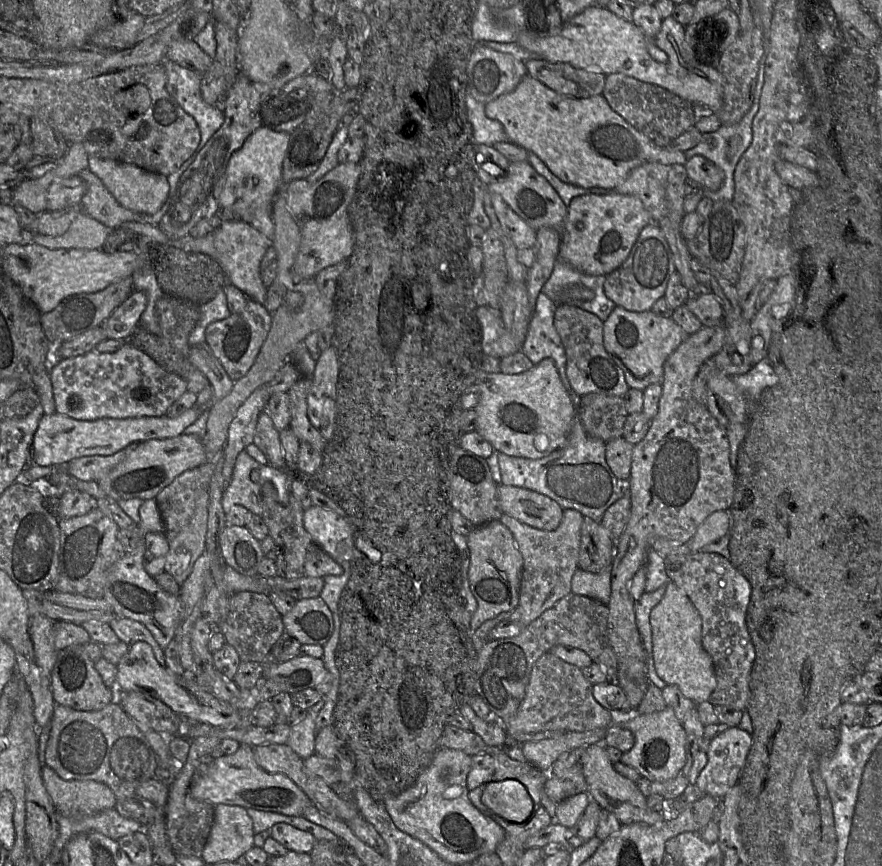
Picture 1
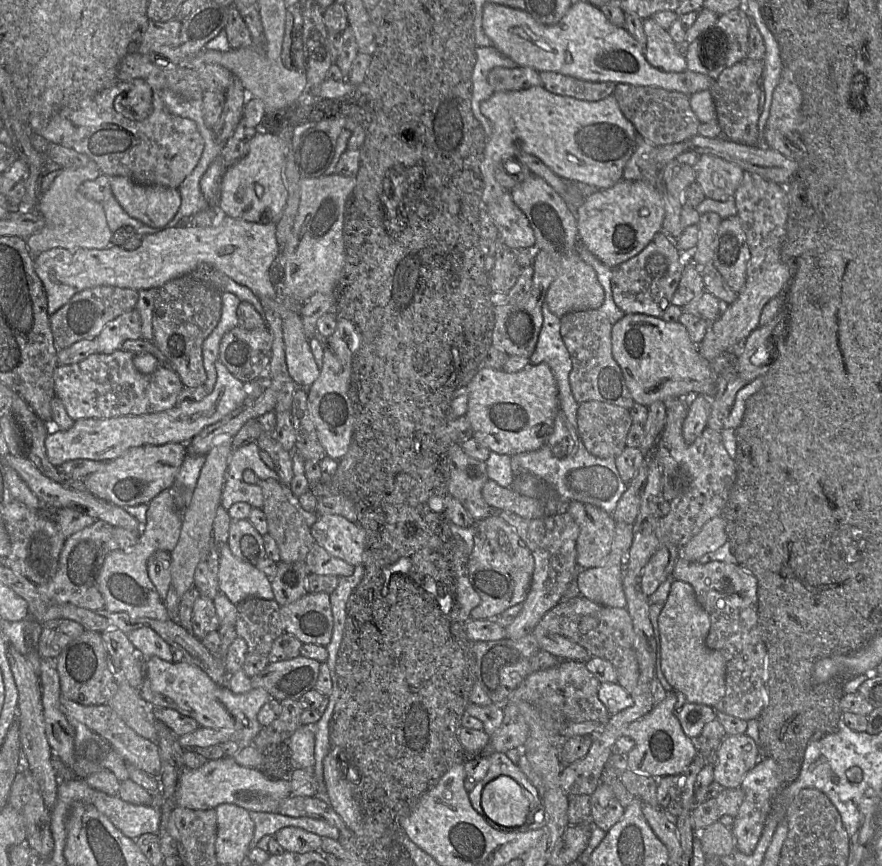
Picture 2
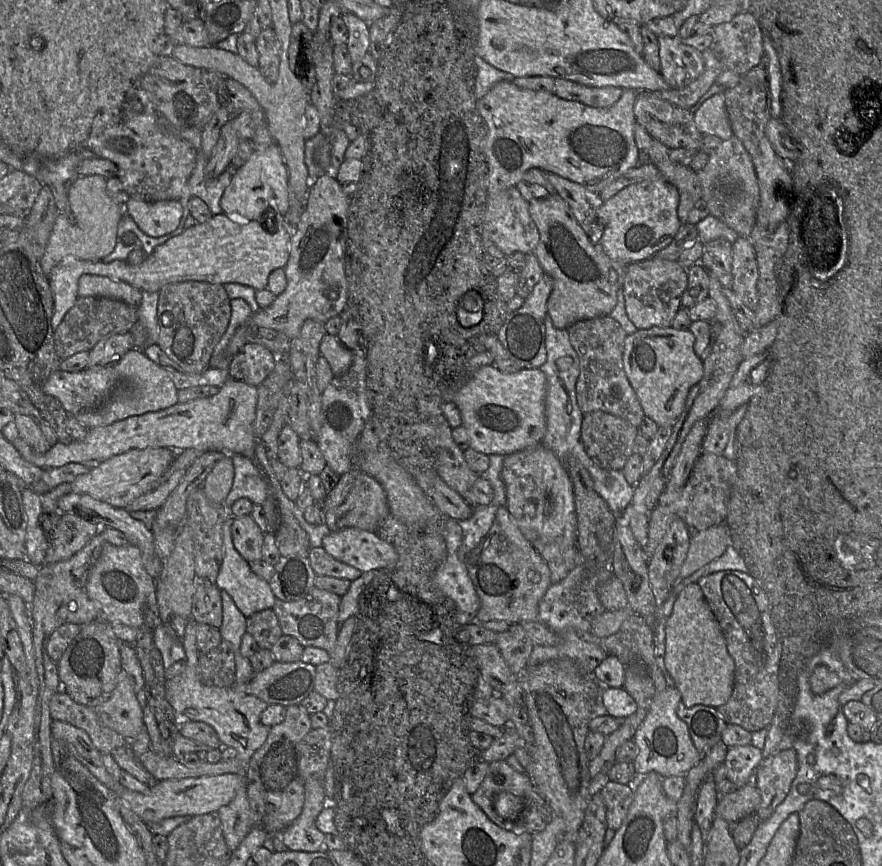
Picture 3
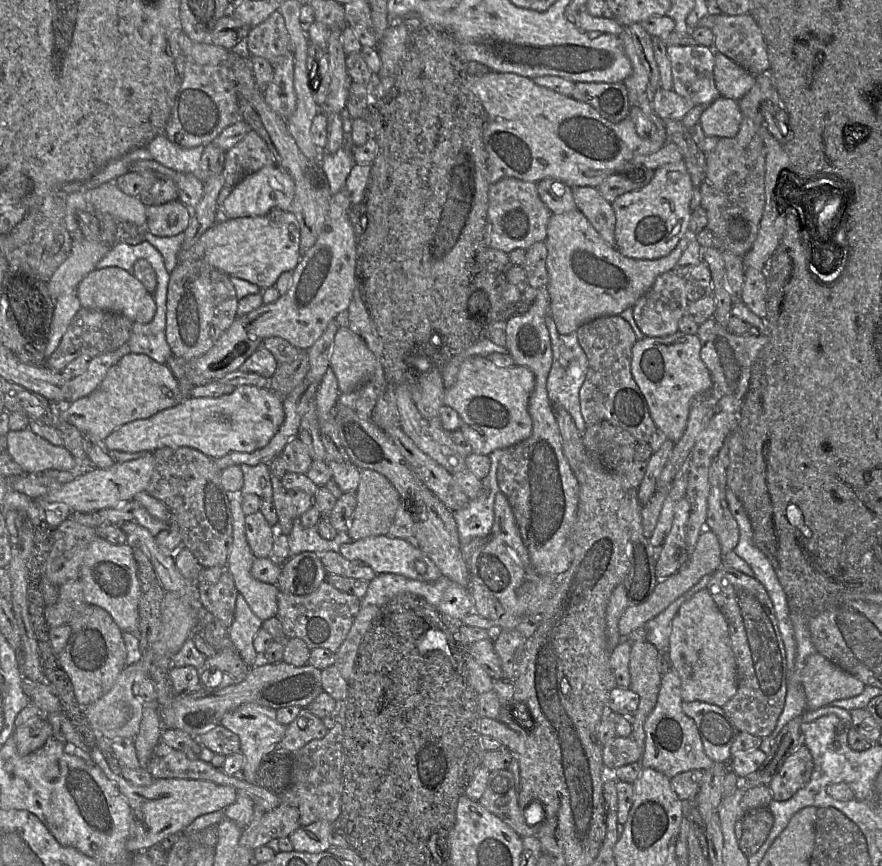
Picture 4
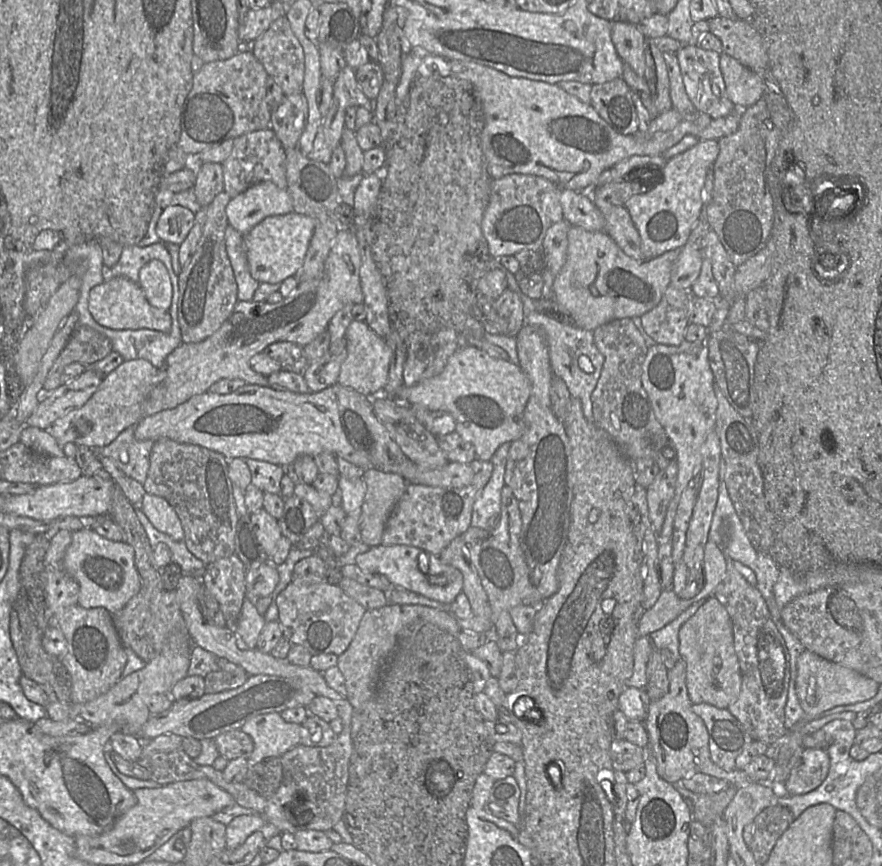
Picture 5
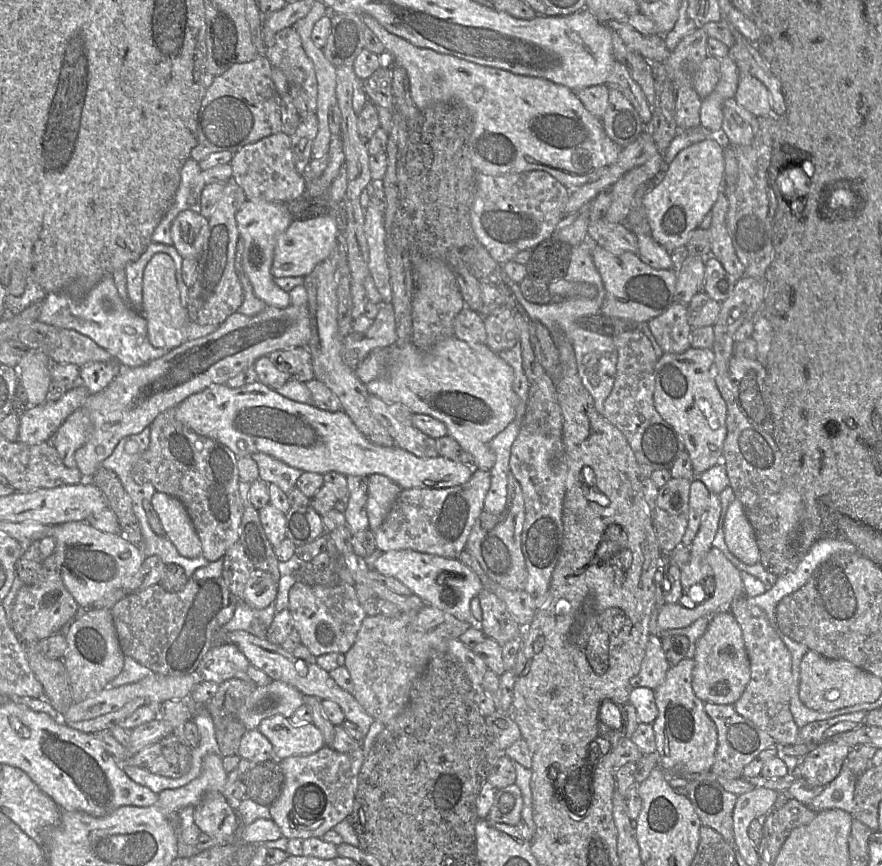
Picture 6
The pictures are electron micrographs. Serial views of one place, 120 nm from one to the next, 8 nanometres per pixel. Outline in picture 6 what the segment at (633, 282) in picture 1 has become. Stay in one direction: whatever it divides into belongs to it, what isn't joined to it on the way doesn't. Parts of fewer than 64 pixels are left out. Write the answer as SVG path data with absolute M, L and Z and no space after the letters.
M674 301L663 314L647 324L665 353L681 354L692 347L693 327L688 320L688 306Z

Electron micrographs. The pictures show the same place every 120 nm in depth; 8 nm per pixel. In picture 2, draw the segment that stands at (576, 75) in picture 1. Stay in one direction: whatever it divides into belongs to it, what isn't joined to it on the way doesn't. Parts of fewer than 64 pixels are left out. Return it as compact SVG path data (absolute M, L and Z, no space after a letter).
M552 71L540 72L539 76L549 92L584 101L599 101L611 96L616 86L612 82L584 81Z

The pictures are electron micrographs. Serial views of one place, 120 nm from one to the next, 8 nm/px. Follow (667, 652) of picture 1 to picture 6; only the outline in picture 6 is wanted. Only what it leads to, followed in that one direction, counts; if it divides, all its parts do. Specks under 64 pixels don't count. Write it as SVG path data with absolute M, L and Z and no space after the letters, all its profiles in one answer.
M720 612L709 618L704 634L697 640L693 655L692 688L703 702L731 704L742 696L750 681L750 661L742 630L730 612Z

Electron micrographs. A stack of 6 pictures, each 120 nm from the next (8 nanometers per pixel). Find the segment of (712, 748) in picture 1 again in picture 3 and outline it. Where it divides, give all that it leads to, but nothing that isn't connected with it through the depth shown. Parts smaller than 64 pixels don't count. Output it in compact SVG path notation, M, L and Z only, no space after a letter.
M752 744L729 747L724 761L727 779L740 787L747 785L762 761L762 749Z

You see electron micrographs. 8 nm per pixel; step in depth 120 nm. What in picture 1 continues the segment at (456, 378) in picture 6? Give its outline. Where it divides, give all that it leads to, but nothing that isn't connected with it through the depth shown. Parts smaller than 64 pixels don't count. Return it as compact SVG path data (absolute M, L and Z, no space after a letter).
M551 358L520 374L477 371L480 399L475 406L476 431L493 448L510 456L540 459L563 447L577 416L577 408L564 388Z

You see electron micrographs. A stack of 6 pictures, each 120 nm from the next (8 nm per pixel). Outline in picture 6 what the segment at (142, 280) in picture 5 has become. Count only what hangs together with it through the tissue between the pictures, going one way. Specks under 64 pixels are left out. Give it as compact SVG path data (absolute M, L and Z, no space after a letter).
M156 253L148 262L143 274L142 316L147 321L148 339L156 348L170 350L187 341L186 326L190 322L188 311L182 305L173 259L166 253Z

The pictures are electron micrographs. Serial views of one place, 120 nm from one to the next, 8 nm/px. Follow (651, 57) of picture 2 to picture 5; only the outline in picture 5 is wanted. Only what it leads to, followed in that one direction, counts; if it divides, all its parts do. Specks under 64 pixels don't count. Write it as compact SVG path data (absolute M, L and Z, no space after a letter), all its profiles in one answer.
M688 43L682 45L675 55L686 92L687 84L697 84L696 100L692 103L699 112L716 119L740 110L727 96L719 53Z

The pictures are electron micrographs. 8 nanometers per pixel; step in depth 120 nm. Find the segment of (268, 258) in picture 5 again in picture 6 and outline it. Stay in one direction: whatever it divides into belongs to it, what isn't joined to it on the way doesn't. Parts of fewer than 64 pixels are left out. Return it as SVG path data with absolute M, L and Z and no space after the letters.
M320 215L305 220L293 219L285 232L276 240L272 275L275 278L305 277L322 261L327 259L337 247L341 235L337 218L330 215Z

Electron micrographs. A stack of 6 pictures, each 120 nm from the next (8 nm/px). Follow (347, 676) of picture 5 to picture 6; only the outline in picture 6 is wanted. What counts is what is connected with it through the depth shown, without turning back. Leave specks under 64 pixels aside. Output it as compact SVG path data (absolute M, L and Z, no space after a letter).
M428 604L417 612L401 612L396 617L366 616L353 646L344 654L344 667L352 680L353 697L374 721L384 725L389 723L407 705L413 683L424 673L433 655L448 652L448 641L459 639L471 627L470 623L460 621L451 614Z

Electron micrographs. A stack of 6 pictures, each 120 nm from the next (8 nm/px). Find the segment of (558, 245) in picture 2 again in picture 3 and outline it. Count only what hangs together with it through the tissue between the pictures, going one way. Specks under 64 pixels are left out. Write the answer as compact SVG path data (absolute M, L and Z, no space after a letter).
M558 193L530 200L529 212L540 235L533 253L544 273L553 280L547 315L554 326L560 330L568 329L576 321L609 315L618 302L618 292L622 288L628 264L610 259L598 243L590 240Z

